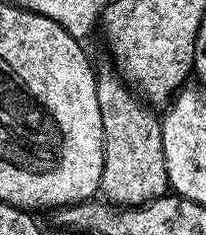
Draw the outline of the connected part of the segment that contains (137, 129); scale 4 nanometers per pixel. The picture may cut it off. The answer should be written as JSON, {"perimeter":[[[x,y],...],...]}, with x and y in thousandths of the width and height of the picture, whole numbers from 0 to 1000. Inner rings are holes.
{"perimeter":[[[485,298],[466,315],[461,357],[471,464],[490,464],[500,553],[500,715],[476,826],[568,881],[689,881],[699,864],[777,847],[820,813],[777,494],[748,489],[733,477],[748,468],[699,447],[680,409],[660,404],[553,298]]]}

